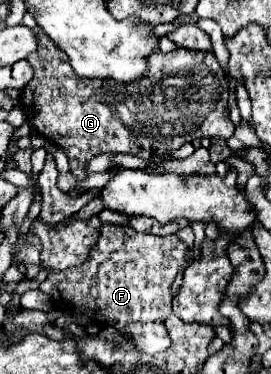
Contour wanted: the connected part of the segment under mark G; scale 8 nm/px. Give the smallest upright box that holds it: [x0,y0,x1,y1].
[22,29,234,179]

